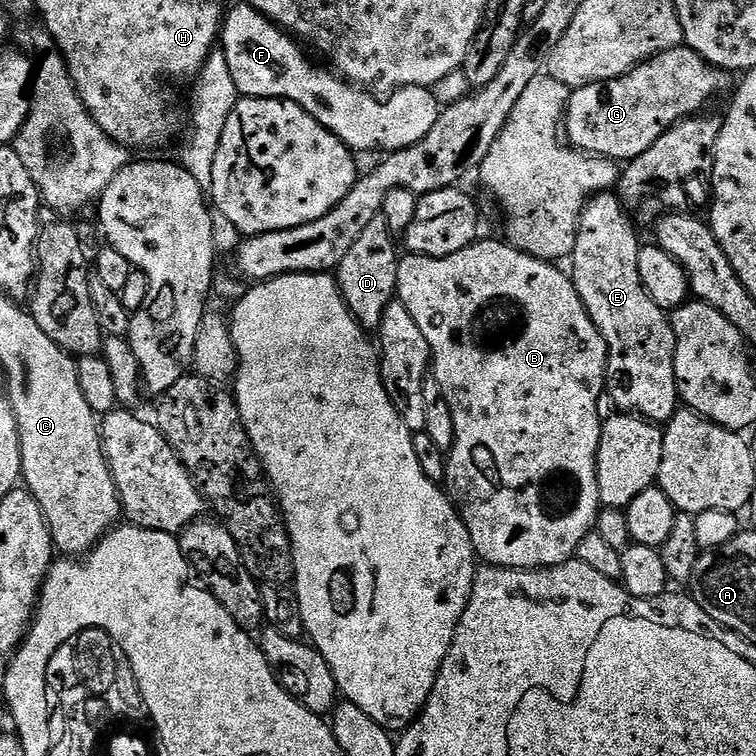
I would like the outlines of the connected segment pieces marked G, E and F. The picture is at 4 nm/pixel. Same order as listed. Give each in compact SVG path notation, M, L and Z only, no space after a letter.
M687 46L667 48L664 52L653 56L651 60L641 62L622 78L575 89L568 97L568 109L564 112L562 132L567 143L581 154L627 162L646 154L646 150L650 150L650 146L654 146L654 142L658 142L658 138L662 138L662 134L666 134L666 130L674 127L679 120L701 115L707 109L704 107L715 96L729 91L728 80L730 80L729 73L706 62Z
M615 191L600 192L589 200L580 216L578 238L570 257L570 275L572 284L578 290L578 298L582 298L594 326L600 331L608 347L607 399L609 396L619 411L643 416L653 422L667 422L672 419L681 403L674 374L676 335L669 313L660 308L658 302L650 298L646 286L642 286L642 274L638 274L638 254L642 240L636 237L636 228L627 215L629 213Z
M240 2L240 5L238 5L237 8L232 8L229 12L227 9L226 15L223 17L222 50L226 54L226 62L230 66L230 74L234 78L234 86L236 87L237 93L244 98L253 96L254 98L266 98L267 100L289 100L298 106L302 106L302 110L306 110L306 114L310 114L322 127L333 132L344 145L352 149L353 153L380 152L379 154L387 154L390 152L397 152L403 148L409 148L410 146L414 146L414 142L422 142L422 138L426 138L426 134L430 134L430 129L434 126L434 122L438 122L438 118L442 111L442 105L436 101L430 88L401 88L391 93L387 98L377 98L373 93L363 88L358 88L354 84L349 84L344 77L336 75L335 72L329 70L327 67L324 67L324 69L319 68L316 64L311 64L298 47L300 46L297 44L297 41L289 36L284 29L276 27L272 21L267 20L263 14L251 8L247 2Z

